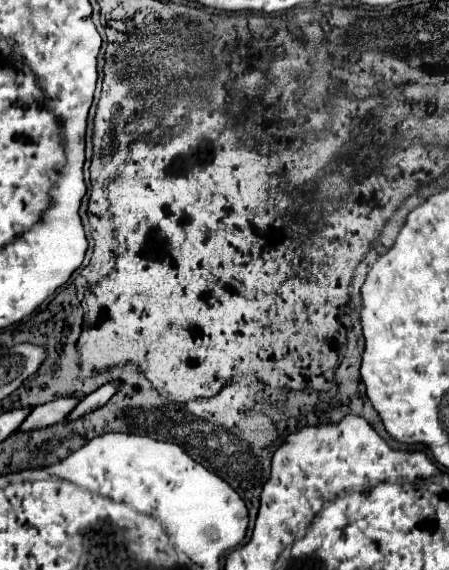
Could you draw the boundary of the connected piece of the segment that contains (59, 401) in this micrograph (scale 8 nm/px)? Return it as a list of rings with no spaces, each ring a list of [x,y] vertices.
[[[56,398],[48,404],[40,404],[32,410],[32,414],[22,422],[22,426],[18,430],[36,430],[36,428],[44,428],[44,426],[52,426],[60,420],[64,420],[68,416],[68,412],[72,412],[72,408],[76,408],[76,404],[80,402],[80,398]]]

